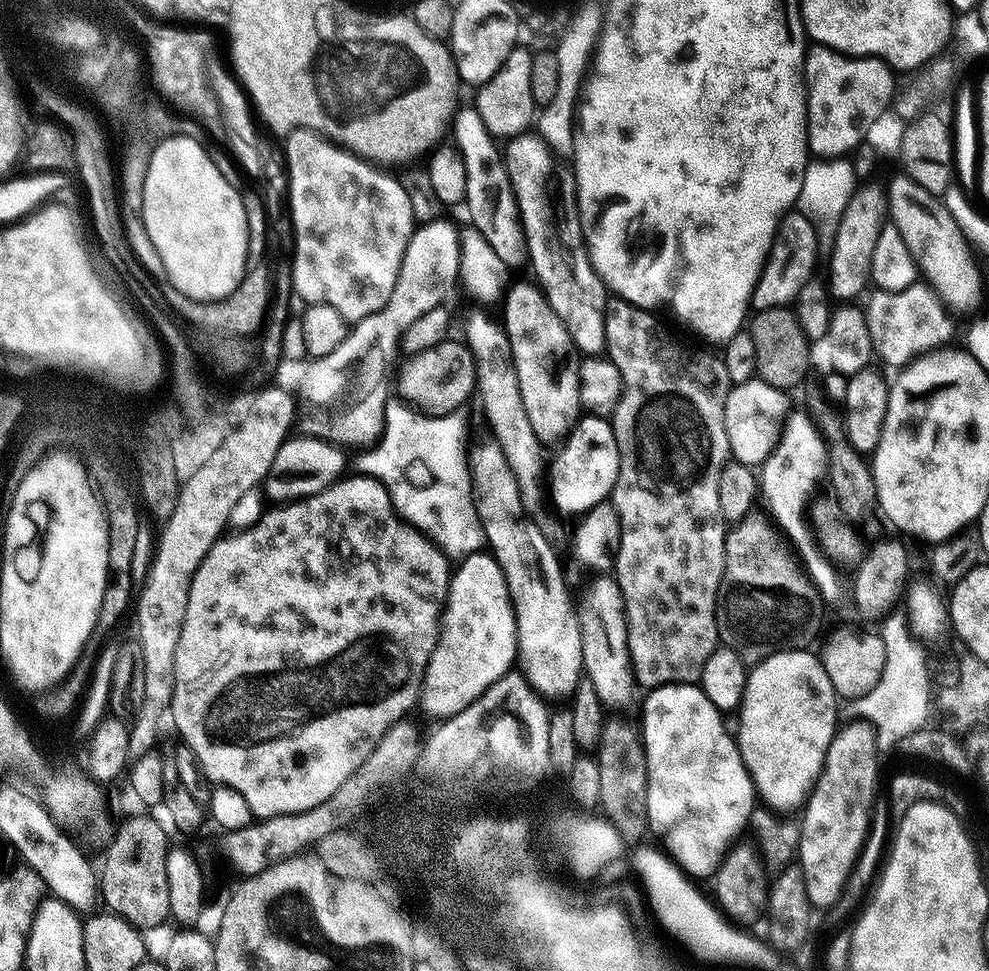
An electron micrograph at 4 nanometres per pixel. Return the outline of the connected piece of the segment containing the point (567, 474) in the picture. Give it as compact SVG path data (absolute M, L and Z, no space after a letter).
M581 415L571 431L563 437L560 446L561 448L556 452L556 457L550 460L550 468L552 464L552 500L556 503L557 510L583 514L595 504L607 501L611 497L612 487L618 478L618 470L620 469L620 451L618 450L618 442L614 438L611 423L603 416Z

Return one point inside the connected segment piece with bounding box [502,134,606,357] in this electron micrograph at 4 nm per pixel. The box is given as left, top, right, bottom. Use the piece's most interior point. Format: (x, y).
(556, 250)

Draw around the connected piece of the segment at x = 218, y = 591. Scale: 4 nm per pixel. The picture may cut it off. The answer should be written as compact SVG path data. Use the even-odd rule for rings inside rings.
M348 474L343 478L336 481L328 488L323 488L318 494L313 496L303 496L301 500L289 500L287 502L277 503L275 506L269 507L261 516L258 522L254 522L248 528L239 529L235 534L236 536L229 536L224 534L220 536L212 549L205 554L205 560L197 568L197 572L193 575L192 585L189 587L189 598L186 602L185 621L182 622L182 630L178 639L178 648L174 653L174 684L172 705L170 707L170 718L176 723L176 728L180 731L183 747L190 749L194 754L194 758L200 764L200 770L204 773L205 777L213 785L223 786L230 790L238 790L238 794L242 794L242 798L246 798L246 806L250 806L253 817L267 818L269 816L278 815L296 815L299 812L309 811L312 807L318 806L319 803L326 802L335 790L356 770L362 765L362 762L369 758L371 752L378 746L379 740L386 734L388 730L398 721L405 719L409 715L408 711L412 707L417 707L418 701L422 696L422 689L424 687L424 670L428 667L430 656L434 654L436 649L436 640L440 637L441 629L441 616L444 614L445 604L448 598L448 585L452 580L453 569L448 568L450 564L449 557L444 555L444 549L431 539L431 537L420 532L408 521L403 520L399 513L396 512L395 506L392 504L392 495L389 494L384 485L380 481L375 480L372 476L365 476L363 474ZM340 652L340 660L342 664L338 666L338 660L334 666L318 666L320 668L320 676L316 678L316 664L324 664L328 658L338 658Z

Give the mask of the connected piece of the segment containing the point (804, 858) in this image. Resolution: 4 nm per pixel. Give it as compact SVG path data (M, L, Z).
M856 720L854 722L854 724L846 725L845 728L843 725L830 742L820 776L816 779L816 784L808 793L807 801L803 805L804 820L799 821L798 863L804 872L808 903L816 910L828 908L836 899L838 901L841 899L848 876L864 848L869 825L872 822L873 805L878 799L876 779L880 776L880 768L876 765L876 755L878 755L876 731L867 721Z

